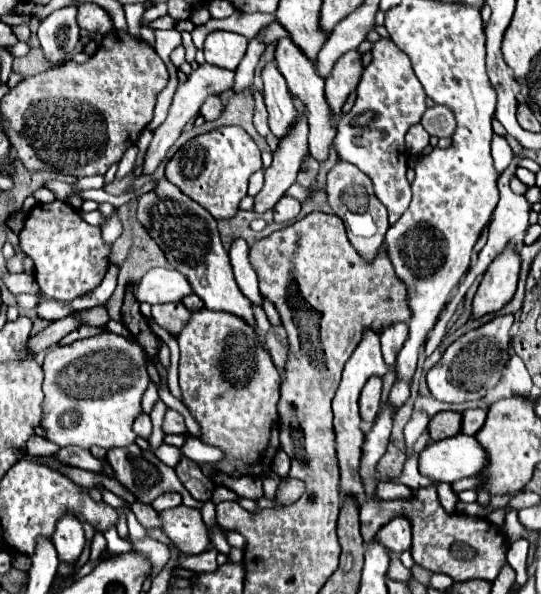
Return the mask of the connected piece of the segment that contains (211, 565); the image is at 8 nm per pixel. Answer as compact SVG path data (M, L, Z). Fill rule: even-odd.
M214 548L208 552L202 552L198 556L184 556L180 552L178 554L178 566L192 570L192 572L214 572L218 568L216 554L218 554L218 550L214 550Z

